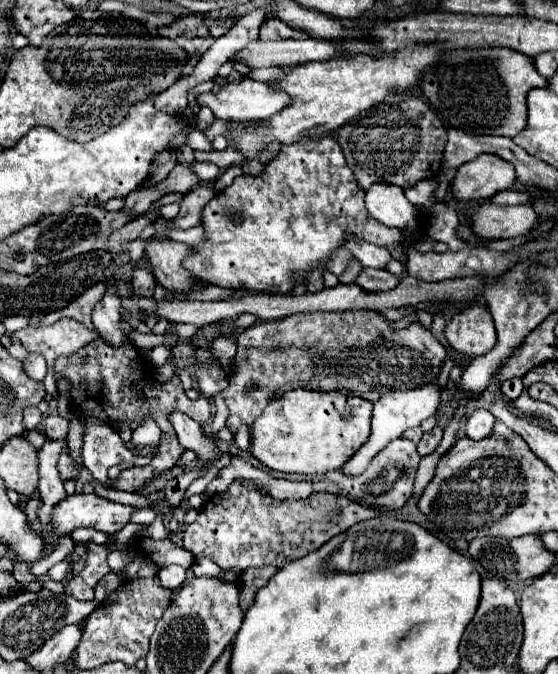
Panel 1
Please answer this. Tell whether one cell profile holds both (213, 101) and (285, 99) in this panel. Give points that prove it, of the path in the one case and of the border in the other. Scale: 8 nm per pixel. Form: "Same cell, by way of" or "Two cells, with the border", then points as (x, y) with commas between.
Same cell, by way of (215, 103)

